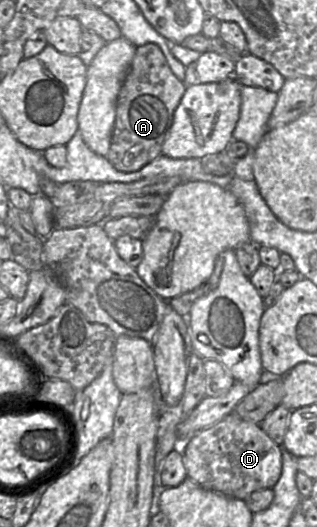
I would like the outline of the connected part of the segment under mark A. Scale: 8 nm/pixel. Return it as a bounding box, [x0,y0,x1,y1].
[106,45,186,171]

